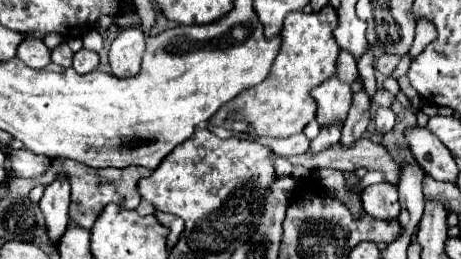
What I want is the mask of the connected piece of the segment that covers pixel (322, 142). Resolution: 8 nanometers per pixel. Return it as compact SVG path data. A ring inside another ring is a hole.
M343 123L323 125L321 133L311 141L311 151L321 151L321 149L327 149L329 145L339 143L339 139L341 139L341 127L343 127Z

